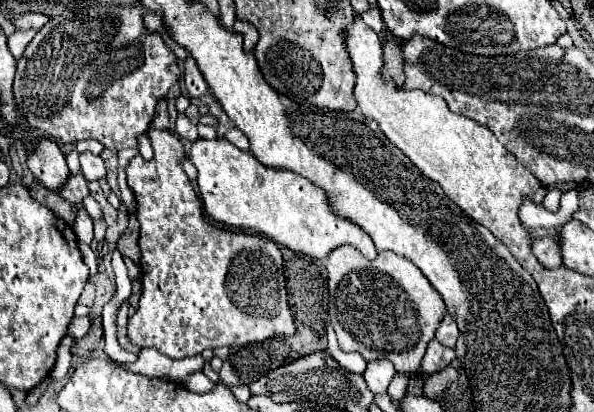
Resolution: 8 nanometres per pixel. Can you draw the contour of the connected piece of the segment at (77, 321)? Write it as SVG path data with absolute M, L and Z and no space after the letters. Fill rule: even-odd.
M75 316L75 318L69 322L67 334L73 336L75 340L79 340L79 338L83 338L85 332L89 330L89 324L91 324L91 318L89 318L89 316L85 316L85 318L77 318L77 316Z

